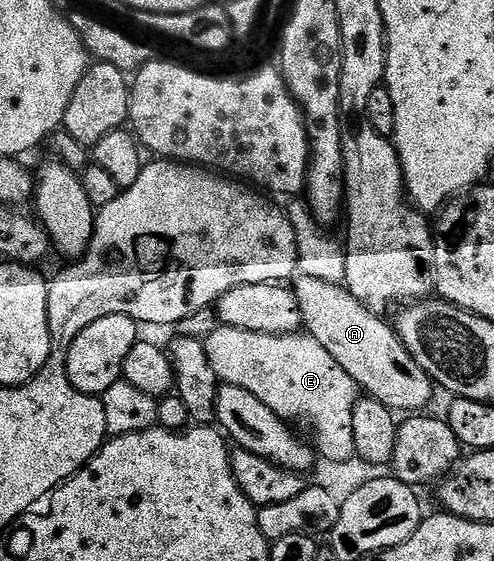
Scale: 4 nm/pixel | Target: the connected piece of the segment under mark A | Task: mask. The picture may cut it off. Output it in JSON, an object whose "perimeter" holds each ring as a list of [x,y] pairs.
{"perimeter":[[[303,272],[294,279],[293,289],[295,299],[299,301],[299,310],[303,314],[303,326],[306,333],[314,337],[337,364],[356,382],[364,395],[375,398],[392,412],[411,410],[407,412],[423,412],[431,402],[433,383],[431,377],[409,356],[405,344],[395,333],[394,325],[386,317],[374,314],[368,306],[361,304],[347,291],[346,285],[335,280],[319,278],[310,272]]]}

